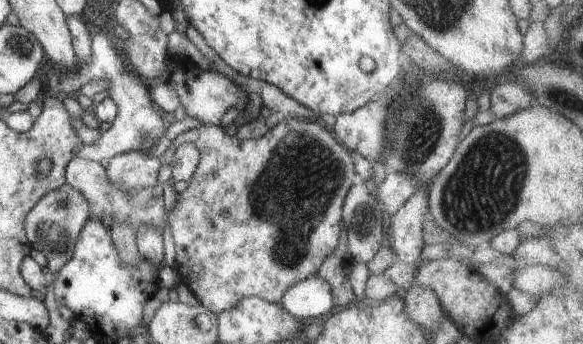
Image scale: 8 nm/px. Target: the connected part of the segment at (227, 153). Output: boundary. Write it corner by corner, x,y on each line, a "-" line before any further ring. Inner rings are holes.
283,119
274,128
268,129
257,139
239,139
231,137
220,125
205,125
188,129
180,133
178,138
189,140
200,151
201,157
197,169
188,182
188,187
181,194
178,193
178,202
174,210
168,215
176,251
176,269
181,280
193,292
204,308
211,310
215,315
222,311
234,308
244,297
260,297
264,301
280,303
282,295
295,284
308,277
314,277
326,260
326,257
335,252
335,248
341,237
343,216
343,202
353,185
354,162
351,152
343,147
335,138
333,130
327,126
320,126
316,122
308,122
306,119

